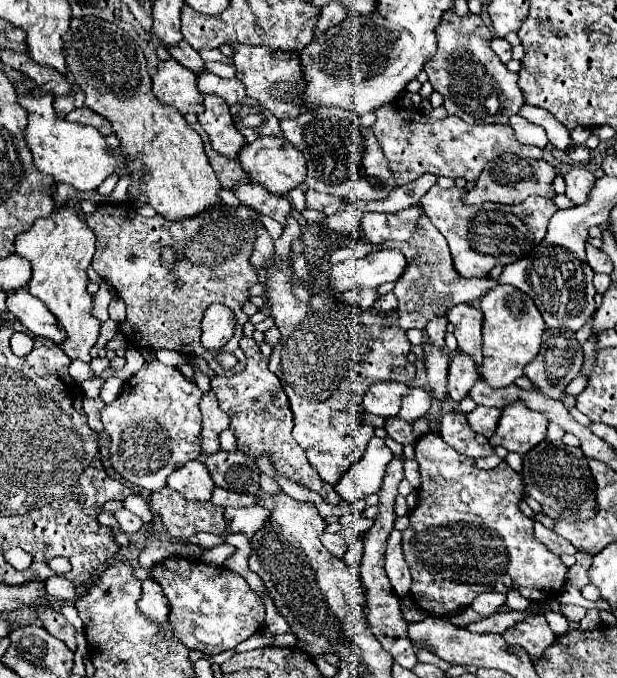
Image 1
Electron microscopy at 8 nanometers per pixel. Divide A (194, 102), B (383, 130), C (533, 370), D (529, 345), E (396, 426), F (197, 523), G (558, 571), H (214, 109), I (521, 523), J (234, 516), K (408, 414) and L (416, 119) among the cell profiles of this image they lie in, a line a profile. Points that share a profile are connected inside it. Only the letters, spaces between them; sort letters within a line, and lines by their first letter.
A
B L
C
D
E
F
G I
H
J
K

